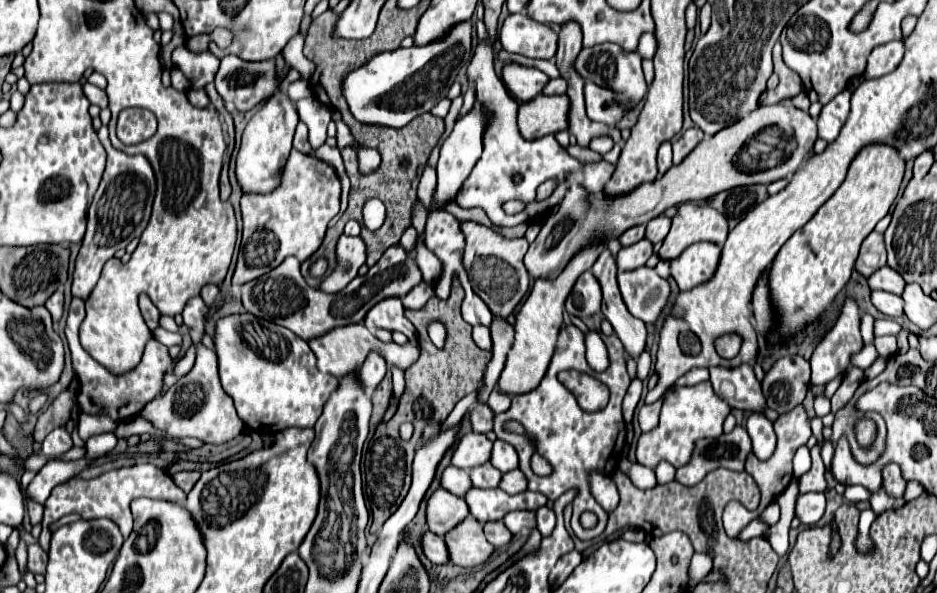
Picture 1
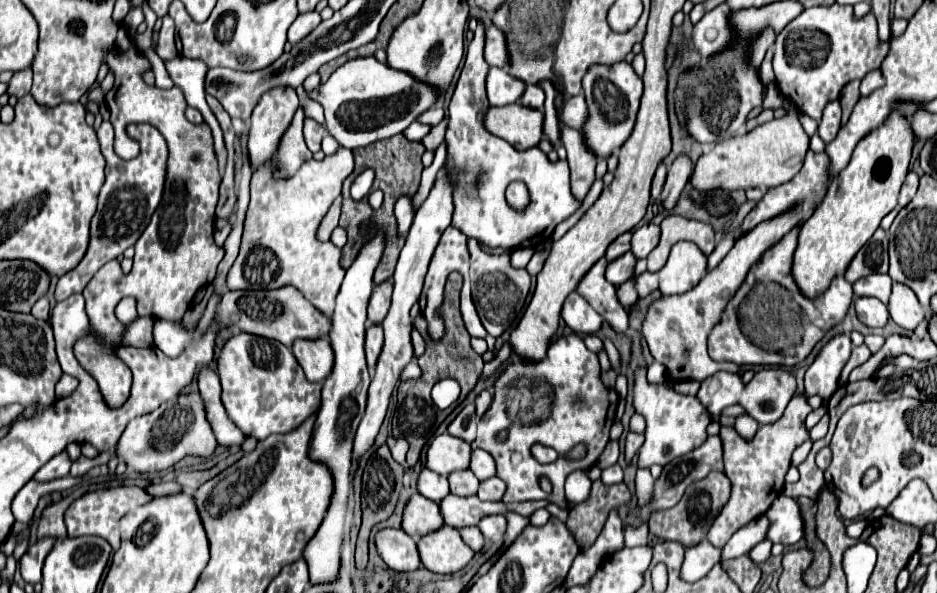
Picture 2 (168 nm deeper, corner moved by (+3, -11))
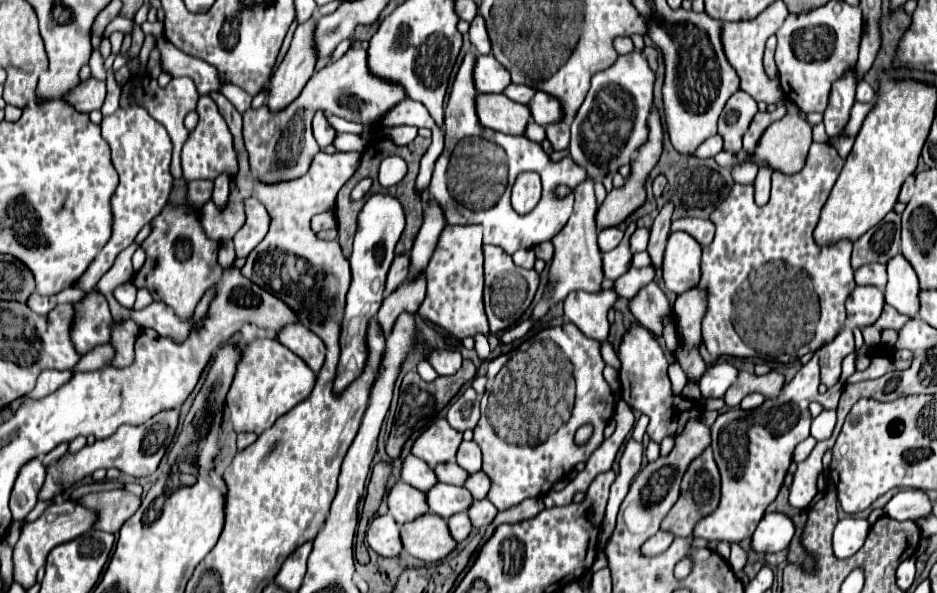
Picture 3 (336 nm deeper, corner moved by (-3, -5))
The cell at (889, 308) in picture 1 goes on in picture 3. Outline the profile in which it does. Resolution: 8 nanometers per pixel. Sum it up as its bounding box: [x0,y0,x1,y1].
[845,286,885,328]

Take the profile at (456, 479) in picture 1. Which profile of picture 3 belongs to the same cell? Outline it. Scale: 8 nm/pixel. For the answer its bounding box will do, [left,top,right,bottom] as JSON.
[401,454,437,492]

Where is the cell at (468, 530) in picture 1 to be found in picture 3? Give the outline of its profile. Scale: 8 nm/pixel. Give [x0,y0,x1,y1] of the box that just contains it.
[401,514,453,562]

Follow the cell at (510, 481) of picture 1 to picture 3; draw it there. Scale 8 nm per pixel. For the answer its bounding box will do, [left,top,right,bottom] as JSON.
[463,470,489,500]

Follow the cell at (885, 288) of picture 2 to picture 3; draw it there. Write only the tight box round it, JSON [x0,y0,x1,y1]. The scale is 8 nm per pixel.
[855,264,885,290]

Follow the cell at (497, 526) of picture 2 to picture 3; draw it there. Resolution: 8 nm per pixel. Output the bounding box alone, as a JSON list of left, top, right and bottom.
[469,498,497,530]

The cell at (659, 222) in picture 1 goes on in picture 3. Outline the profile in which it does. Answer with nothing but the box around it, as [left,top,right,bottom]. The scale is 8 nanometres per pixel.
[629,228,649,254]

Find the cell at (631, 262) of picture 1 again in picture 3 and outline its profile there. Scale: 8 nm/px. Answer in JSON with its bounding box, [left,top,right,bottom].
[603,236,633,280]

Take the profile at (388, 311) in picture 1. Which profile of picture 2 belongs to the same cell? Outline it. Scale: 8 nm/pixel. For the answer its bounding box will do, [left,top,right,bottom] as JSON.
[367,282,393,326]

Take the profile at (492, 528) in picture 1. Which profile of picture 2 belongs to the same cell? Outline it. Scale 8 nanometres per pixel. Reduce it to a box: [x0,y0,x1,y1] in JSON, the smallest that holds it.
[461,526,485,552]

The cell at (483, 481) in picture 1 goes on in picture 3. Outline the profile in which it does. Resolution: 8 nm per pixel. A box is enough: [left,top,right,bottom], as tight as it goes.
[433,462,465,484]

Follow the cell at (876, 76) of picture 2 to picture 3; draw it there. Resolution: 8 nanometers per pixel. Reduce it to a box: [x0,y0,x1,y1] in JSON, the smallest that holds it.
[857,82,875,102]

